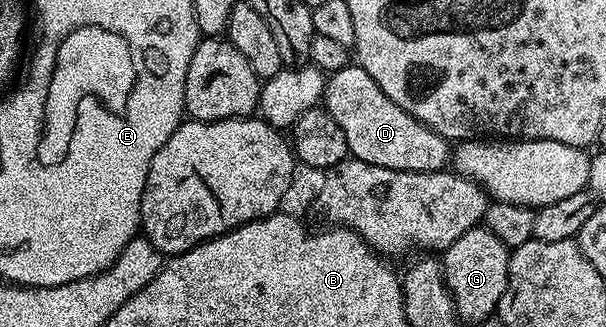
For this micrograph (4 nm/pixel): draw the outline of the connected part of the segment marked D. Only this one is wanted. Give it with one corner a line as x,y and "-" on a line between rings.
349,65
340,71
330,72
321,103
329,117
341,125
348,152
369,165
398,171
442,171
452,158
448,140
405,113
401,105
393,105
393,101
381,93
381,85
377,85
363,67

